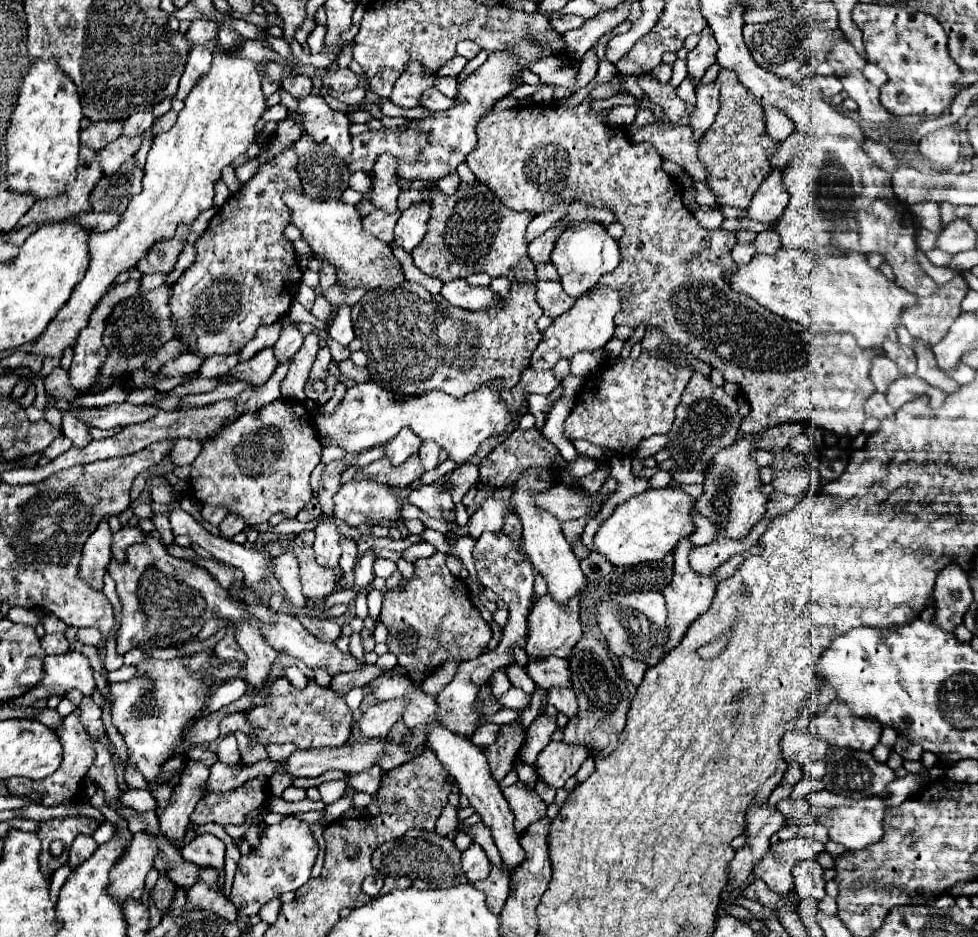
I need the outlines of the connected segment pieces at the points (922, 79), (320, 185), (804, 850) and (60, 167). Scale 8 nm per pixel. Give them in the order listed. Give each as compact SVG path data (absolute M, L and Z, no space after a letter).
M858 2L852 8L852 20L862 30L862 42L868 62L876 64L888 74L888 82L880 88L880 104L896 114L918 114L920 118L940 116L956 98L956 80L960 66L952 62L946 42L948 36L942 26L906 2Z
M304 132L294 148L298 150L298 174L302 188L314 198L340 198L348 188L350 170L326 142L316 142Z
M792 838L772 844L768 854L756 866L754 876L764 880L772 892L784 894L792 890L792 866L800 860L818 858L824 852L824 844L816 838Z
M54 58L32 60L6 134L8 188L30 192L36 198L54 198L70 190L76 180L82 118L82 106L72 78L56 66Z

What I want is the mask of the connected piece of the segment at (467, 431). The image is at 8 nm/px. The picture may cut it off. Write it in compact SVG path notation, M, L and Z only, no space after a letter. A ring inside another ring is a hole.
M494 380L492 384L484 384L462 398L442 394L440 390L430 390L430 394L420 396L402 396L386 392L376 382L364 382L350 386L332 414L322 416L316 412L314 428L320 438L332 438L340 448L346 448L350 454L358 454L360 450L386 444L400 432L402 426L408 426L422 440L436 442L444 452L448 452L452 462L464 464L488 438L502 436L506 428L522 416L520 412L512 412L502 400L502 388L502 380Z

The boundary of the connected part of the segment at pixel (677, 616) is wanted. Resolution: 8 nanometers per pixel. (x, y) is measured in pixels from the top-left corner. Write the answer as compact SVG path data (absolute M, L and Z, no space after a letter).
M682 538L678 542L678 546L674 548L674 578L672 582L666 586L664 590L664 596L666 596L666 608L668 608L668 630L670 630L670 640L668 640L668 648L674 648L684 632L688 630L688 626L700 616L704 614L708 608L710 608L710 602L714 598L714 590L716 590L716 576L714 574L696 574L696 570L690 568L690 562L688 562L688 554L692 550L692 542L690 538Z

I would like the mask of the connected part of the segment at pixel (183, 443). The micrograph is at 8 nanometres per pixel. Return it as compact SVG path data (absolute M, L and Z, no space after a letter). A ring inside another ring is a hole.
M178 438L178 442L170 452L170 458L176 466L186 466L196 460L200 450L202 450L202 442L192 442L190 438Z

